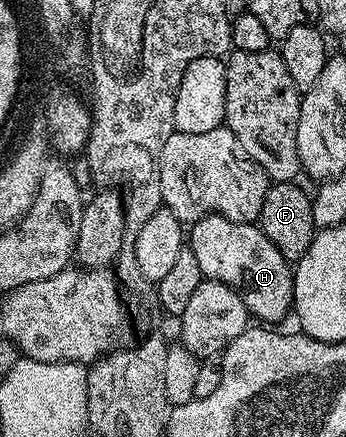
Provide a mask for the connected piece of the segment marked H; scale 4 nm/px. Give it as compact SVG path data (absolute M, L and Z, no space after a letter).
M204 215L188 228L187 247L193 252L202 276L235 289L254 320L277 325L285 314L290 314L293 267L256 222L236 223L222 215Z

